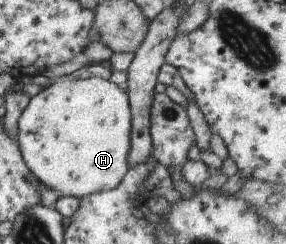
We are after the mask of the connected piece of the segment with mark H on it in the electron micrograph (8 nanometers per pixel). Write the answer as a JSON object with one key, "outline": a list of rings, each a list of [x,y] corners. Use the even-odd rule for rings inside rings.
{"outline":[[[93,77],[74,80],[66,78],[54,82],[38,92],[18,120],[18,148],[24,164],[38,181],[60,197],[82,200],[94,192],[106,192],[120,186],[128,170],[128,150],[132,134],[132,114],[128,94],[121,85]]]}

